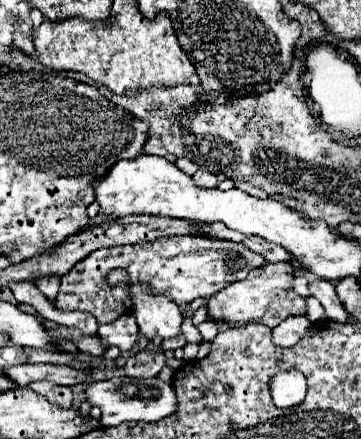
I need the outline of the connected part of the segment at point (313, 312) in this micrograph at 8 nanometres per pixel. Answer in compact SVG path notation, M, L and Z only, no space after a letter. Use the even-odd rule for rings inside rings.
M307 297L307 317L311 323L317 321L325 321L325 309L321 307L321 303L317 303L317 299Z

